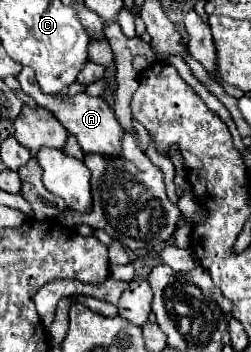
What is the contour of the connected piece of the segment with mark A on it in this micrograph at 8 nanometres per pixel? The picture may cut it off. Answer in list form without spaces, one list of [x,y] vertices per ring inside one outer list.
[[[22,68],[22,72],[16,76],[20,82],[22,92],[26,92],[28,96],[32,96],[40,106],[48,108],[58,120],[60,124],[78,138],[78,144],[82,148],[84,154],[106,154],[106,156],[120,156],[122,152],[122,136],[124,130],[118,124],[114,110],[100,98],[100,96],[88,96],[84,92],[64,100],[62,96],[46,96],[40,92],[38,86],[34,86],[34,70],[32,68]]]

